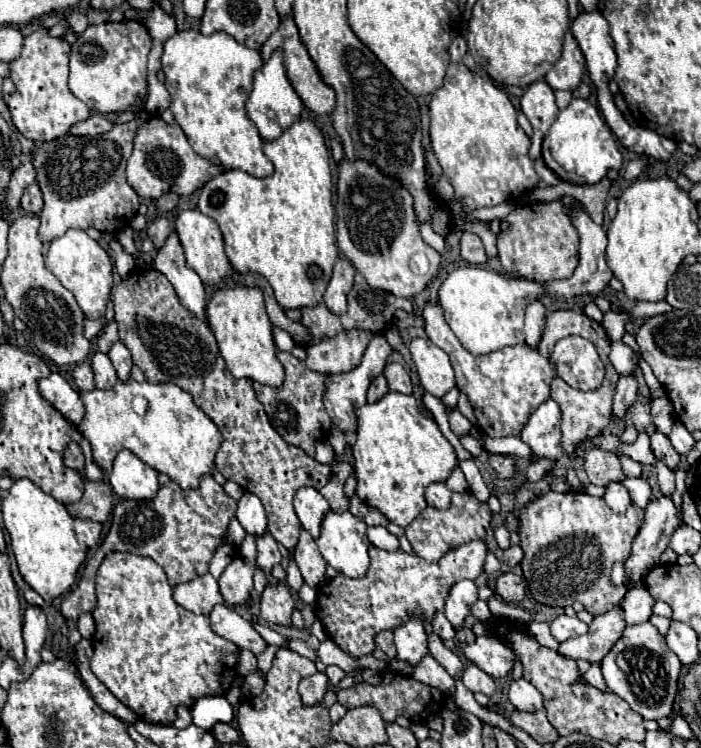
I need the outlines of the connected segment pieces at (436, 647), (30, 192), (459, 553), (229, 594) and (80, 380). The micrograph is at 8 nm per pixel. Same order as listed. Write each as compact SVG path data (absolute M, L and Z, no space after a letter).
M434 634L428 636L428 644L430 644L430 656L434 656L434 658L446 668L446 672L448 672L454 680L460 680L462 670L464 670L462 660L460 660L456 654L452 654L452 650L448 650L448 648L444 646L444 642L438 640L438 636L434 636Z
M36 184L26 188L26 192L22 194L20 208L24 212L34 212L34 214L38 214L42 210L42 192L40 192L40 188Z
M472 540L450 552L446 552L438 562L426 562L416 554L406 554L404 550L380 550L370 546L370 568L362 580L354 580L338 574L330 582L318 588L318 600L314 612L324 624L330 640L338 644L340 650L352 658L368 656L376 650L374 636L382 630L396 630L406 624L410 616L418 620L432 620L438 610L444 608L450 588L464 578L478 578L484 572L486 542Z
M248 534L230 566L226 566L226 570L218 578L220 594L228 606L244 604L250 598L252 576L256 570L254 560L256 560L256 538Z
M78 364L78 368L74 370L74 384L78 390L94 390L94 372L90 368L90 364Z

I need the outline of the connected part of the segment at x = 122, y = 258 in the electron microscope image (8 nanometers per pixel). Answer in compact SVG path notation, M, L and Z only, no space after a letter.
M103 233L103 239L109 244L115 255L114 266L122 279L127 278L130 272L135 269L135 260L132 256L124 252L121 244L118 241L114 243L114 234Z

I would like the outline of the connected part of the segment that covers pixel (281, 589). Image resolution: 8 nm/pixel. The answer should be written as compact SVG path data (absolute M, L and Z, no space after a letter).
M282 582L266 586L260 598L260 614L266 622L280 624L280 626L292 626L290 614L294 610L294 600L290 594L290 588Z

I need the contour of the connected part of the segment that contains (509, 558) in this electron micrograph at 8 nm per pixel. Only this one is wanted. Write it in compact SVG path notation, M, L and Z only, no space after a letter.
M510 546L508 550L504 550L504 564L508 564L508 566L520 564L522 558L524 558L524 552L520 546Z

